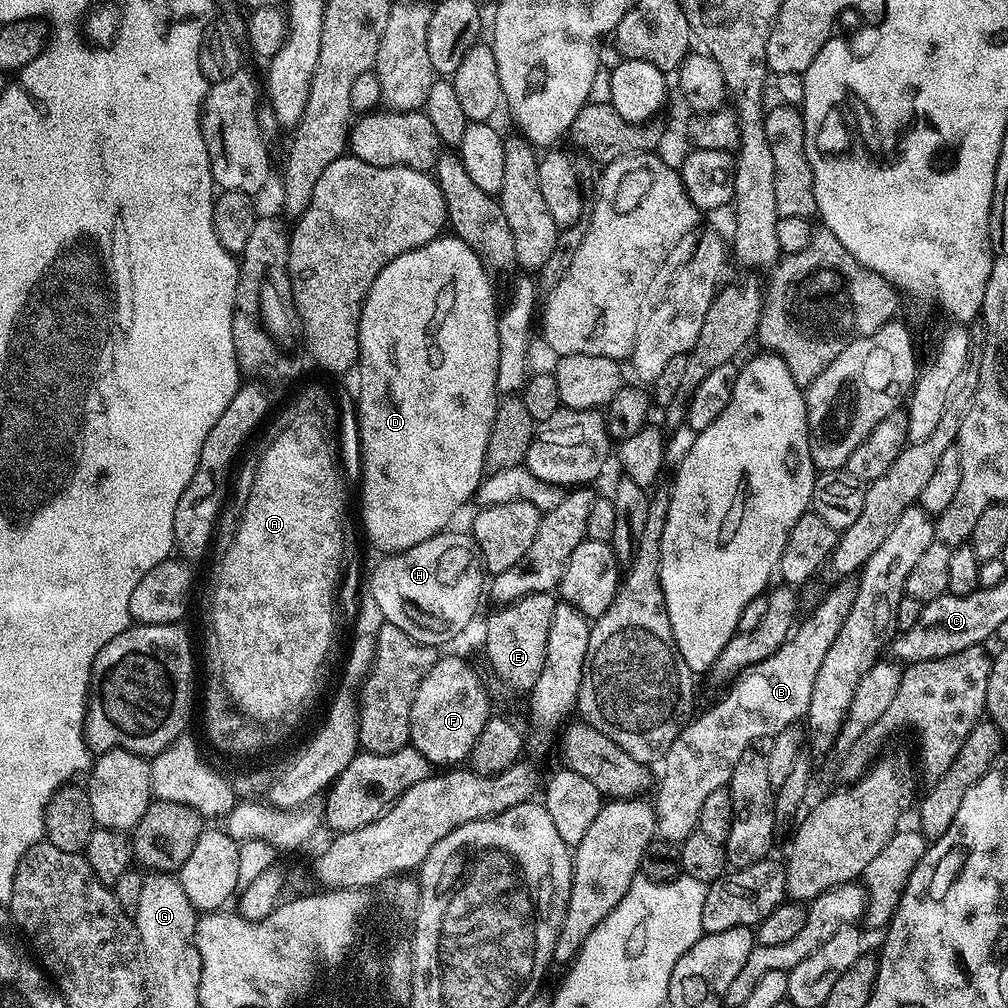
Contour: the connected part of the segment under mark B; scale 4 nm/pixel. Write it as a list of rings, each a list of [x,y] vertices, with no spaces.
[[[855,575],[840,578],[837,581],[837,584],[825,594],[824,601],[805,620],[803,617],[799,621],[798,627],[782,647],[774,650],[770,658],[749,668],[747,672],[740,673],[735,683],[725,691],[729,692],[709,712],[689,719],[681,727],[678,738],[674,738],[674,742],[662,757],[664,773],[661,776],[659,773],[658,783],[654,788],[656,836],[659,839],[679,842],[697,831],[706,798],[710,798],[714,790],[727,788],[734,770],[734,762],[738,762],[738,758],[742,758],[742,754],[757,743],[755,740],[760,740],[763,736],[765,738],[777,736],[782,730],[793,727],[807,717],[810,694],[814,691],[814,678],[818,678],[822,658],[826,658],[826,650],[830,650],[834,638],[838,638],[838,630],[842,630],[842,622],[846,622],[846,614],[850,614],[850,606],[854,606],[854,598],[858,598],[860,581]]]

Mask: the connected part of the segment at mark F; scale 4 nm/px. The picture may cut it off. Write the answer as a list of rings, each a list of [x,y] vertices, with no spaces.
[[[448,656],[437,659],[436,665],[422,678],[418,690],[414,694],[414,702],[410,710],[410,744],[417,748],[428,759],[432,766],[456,766],[467,761],[472,752],[474,742],[478,742],[478,734],[482,734],[482,726],[490,718],[488,712],[488,692],[476,673],[472,664],[467,664],[460,656]]]

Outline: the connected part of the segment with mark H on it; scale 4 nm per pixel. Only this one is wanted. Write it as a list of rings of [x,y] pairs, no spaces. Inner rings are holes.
[[[467,531],[439,532],[418,546],[410,546],[405,552],[394,552],[383,557],[384,561],[372,572],[372,600],[383,619],[410,634],[420,644],[441,646],[448,644],[476,616],[480,604],[480,591],[486,588],[486,569],[480,556],[480,547]]]

